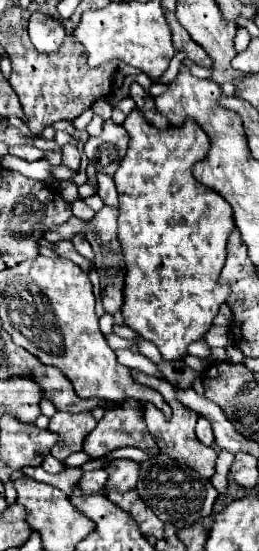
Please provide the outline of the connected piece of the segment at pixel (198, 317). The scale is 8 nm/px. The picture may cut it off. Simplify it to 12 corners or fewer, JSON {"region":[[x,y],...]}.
{"region":[[133,109],[113,181],[123,319],[183,361],[229,295],[209,137]]}

